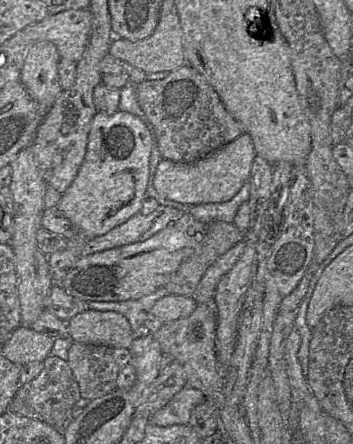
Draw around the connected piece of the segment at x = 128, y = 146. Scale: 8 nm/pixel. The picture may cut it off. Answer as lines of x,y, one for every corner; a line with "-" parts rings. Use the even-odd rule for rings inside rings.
120,110
114,114
97,112
94,115
88,134
84,160
77,176
62,195
57,205
57,208
74,224
76,233
68,240
68,246
65,250
48,256
48,265
51,270
61,270
71,266
83,256
83,248
89,241
104,235
140,212
144,196
147,193
152,146
152,135
147,125
138,116

